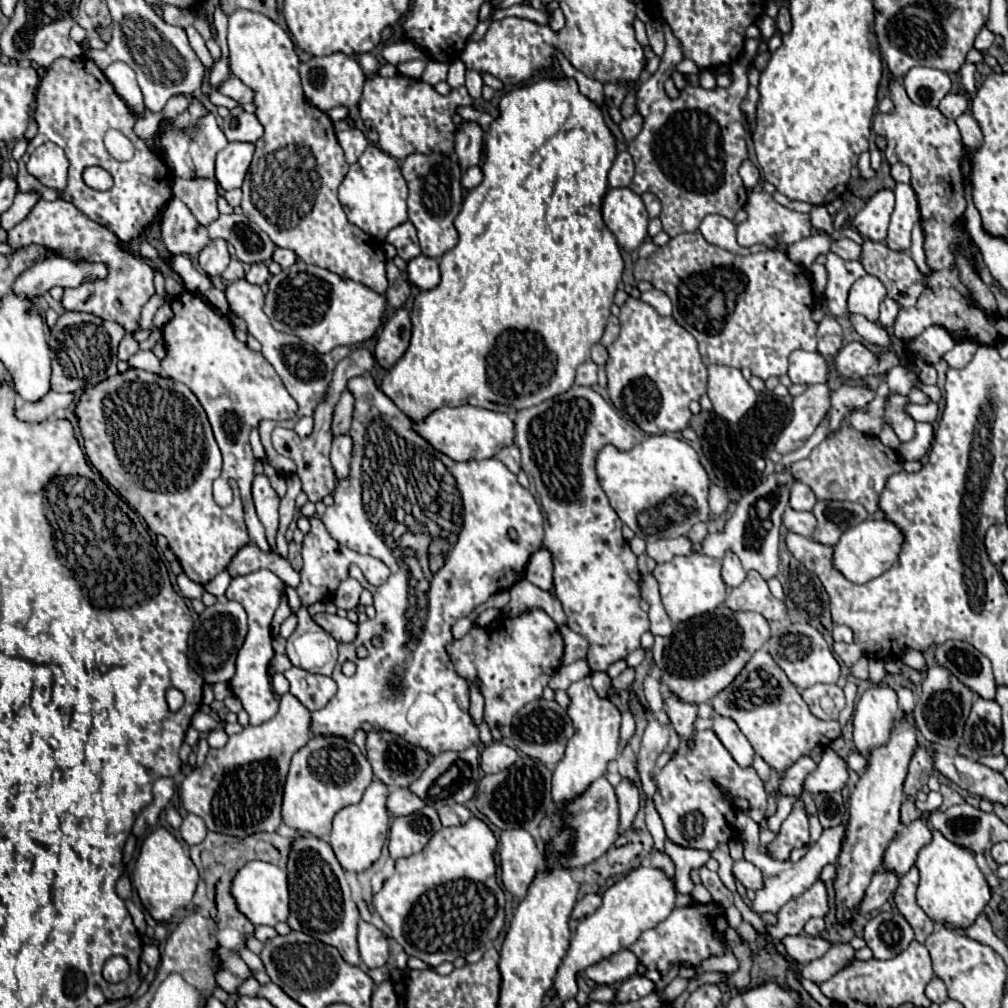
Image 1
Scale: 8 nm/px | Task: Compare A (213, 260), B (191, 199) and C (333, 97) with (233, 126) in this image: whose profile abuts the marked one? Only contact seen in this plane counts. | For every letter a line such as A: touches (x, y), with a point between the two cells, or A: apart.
A: apart
B: apart
C: apart

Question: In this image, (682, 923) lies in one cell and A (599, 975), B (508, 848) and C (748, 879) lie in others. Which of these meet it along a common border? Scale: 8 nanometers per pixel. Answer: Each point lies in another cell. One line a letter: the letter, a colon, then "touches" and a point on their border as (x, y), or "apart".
A: touches (634, 954)
B: apart
C: apart

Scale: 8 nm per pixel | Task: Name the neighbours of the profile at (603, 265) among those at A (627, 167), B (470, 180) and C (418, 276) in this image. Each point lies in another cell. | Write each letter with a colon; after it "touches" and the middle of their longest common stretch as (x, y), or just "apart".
A: touches (610, 167)
B: touches (479, 182)
C: touches (439, 280)

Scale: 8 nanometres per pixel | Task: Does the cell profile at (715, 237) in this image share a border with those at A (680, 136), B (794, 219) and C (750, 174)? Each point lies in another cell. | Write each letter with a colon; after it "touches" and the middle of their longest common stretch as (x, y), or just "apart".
A: touches (715, 213)
B: touches (736, 238)
C: apart

